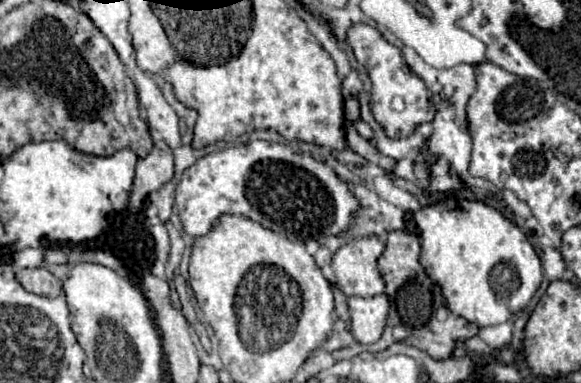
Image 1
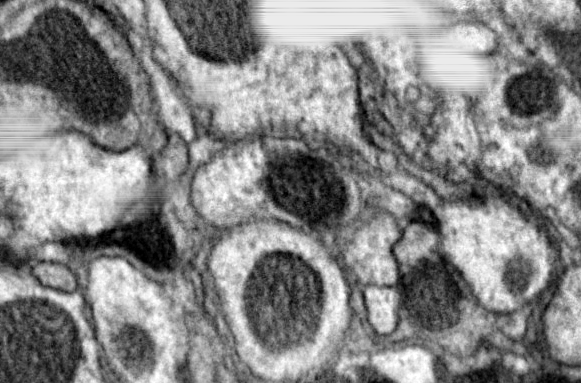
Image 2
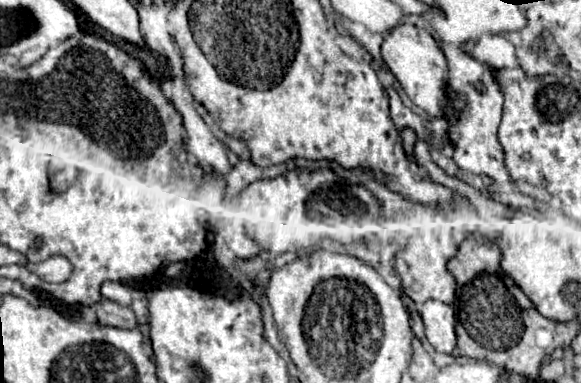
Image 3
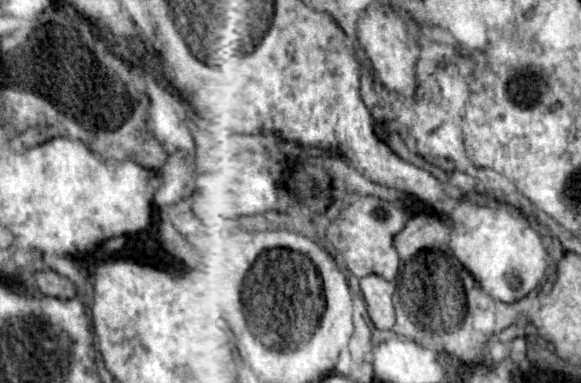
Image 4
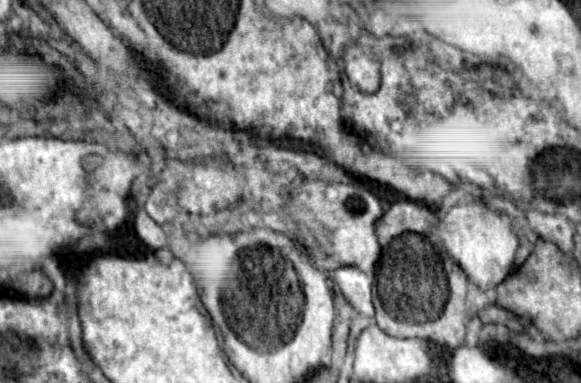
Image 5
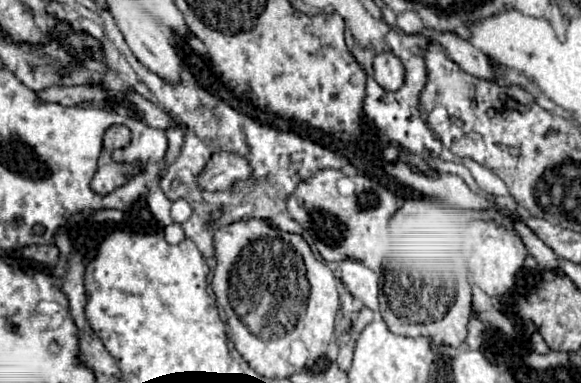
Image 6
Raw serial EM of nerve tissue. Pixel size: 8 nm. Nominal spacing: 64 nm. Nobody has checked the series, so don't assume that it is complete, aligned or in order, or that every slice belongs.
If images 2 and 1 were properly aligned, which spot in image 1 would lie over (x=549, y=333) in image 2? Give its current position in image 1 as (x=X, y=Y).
(x=532, y=344)

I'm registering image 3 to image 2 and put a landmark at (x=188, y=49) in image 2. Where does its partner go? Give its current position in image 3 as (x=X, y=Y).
(x=216, y=76)

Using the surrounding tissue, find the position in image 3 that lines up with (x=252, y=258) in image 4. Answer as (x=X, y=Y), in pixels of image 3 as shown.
(x=309, y=290)

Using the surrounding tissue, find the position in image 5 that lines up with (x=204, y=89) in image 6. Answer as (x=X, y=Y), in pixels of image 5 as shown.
(x=180, y=111)

